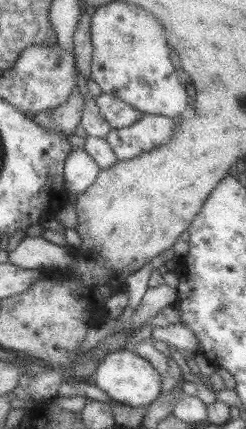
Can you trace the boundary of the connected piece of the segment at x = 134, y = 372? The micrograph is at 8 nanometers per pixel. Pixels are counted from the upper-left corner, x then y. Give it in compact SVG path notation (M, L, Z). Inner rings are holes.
M126 349L102 356L94 371L96 388L106 392L112 400L129 407L148 406L159 396L161 378L162 375L148 361Z

